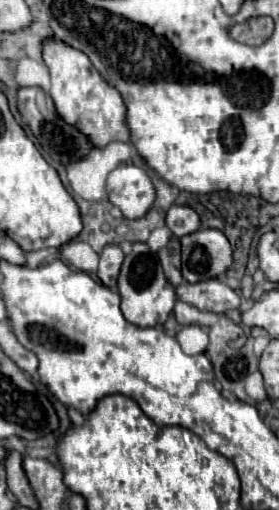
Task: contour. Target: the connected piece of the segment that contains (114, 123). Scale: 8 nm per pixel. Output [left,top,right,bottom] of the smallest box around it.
[43,37,129,147]

